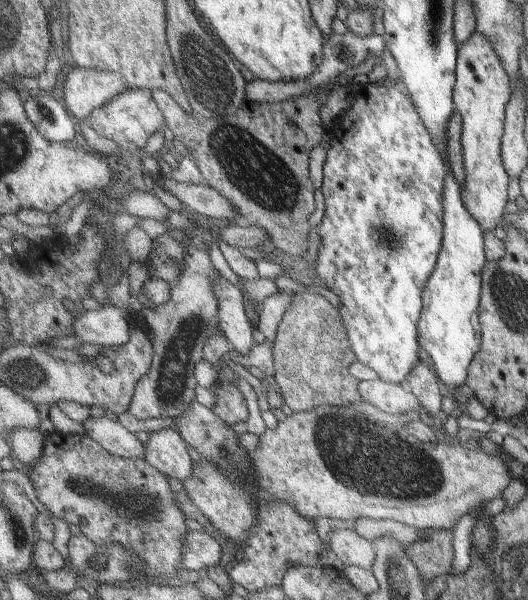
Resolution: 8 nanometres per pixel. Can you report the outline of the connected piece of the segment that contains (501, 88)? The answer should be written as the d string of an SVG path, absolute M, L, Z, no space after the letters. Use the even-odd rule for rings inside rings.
M472 32L457 47L456 57L456 80L453 84L452 99L454 110L461 116L460 144L465 174L463 183L460 183L461 201L482 231L492 231L499 227L503 216L506 214L504 206L506 206L507 201L507 174L501 163L499 146L503 135L505 106L511 95L509 78L487 39L478 33Z

